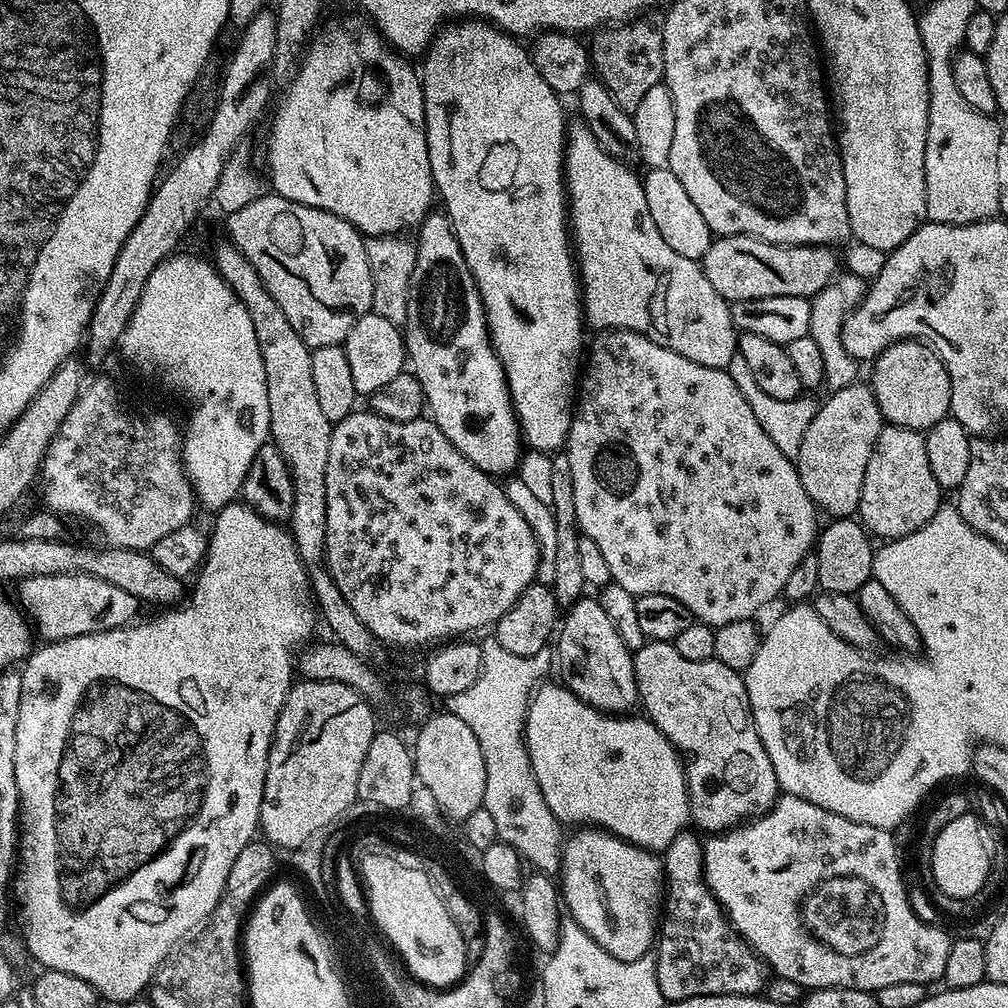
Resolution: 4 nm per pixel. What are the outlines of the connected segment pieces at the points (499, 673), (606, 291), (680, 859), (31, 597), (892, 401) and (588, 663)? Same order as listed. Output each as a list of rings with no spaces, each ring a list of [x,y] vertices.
[[[488,638],[482,644],[482,670],[474,686],[470,686],[470,690],[462,690],[462,694],[443,697],[442,704],[452,715],[462,718],[462,722],[466,722],[470,730],[474,730],[474,738],[478,738],[478,746],[482,746],[482,762],[486,762],[486,794],[482,807],[490,810],[498,826],[500,840],[517,848],[529,865],[536,864],[534,868],[537,873],[556,874],[560,870],[562,855],[562,825],[550,806],[546,806],[542,790],[538,790],[538,782],[534,778],[530,754],[524,741],[524,719],[528,713],[528,704],[532,701],[534,689],[547,677],[544,675],[551,664],[553,667],[554,652],[551,647],[538,650],[538,654],[523,656],[510,654],[510,650],[502,650],[495,638]]]
[[[575,122],[576,124],[569,123],[566,128],[566,143],[564,146],[564,187],[568,198],[568,218],[570,221],[570,240],[574,245],[574,259],[578,269],[578,279],[580,282],[580,299],[584,306],[584,318],[589,329],[596,328],[595,330],[615,330],[617,328],[625,328],[631,332],[642,334],[646,338],[650,338],[650,342],[658,342],[658,346],[666,346],[670,350],[674,350],[678,354],[682,354],[686,358],[690,358],[694,362],[698,362],[702,366],[710,366],[711,368],[727,369],[728,361],[733,355],[738,352],[738,332],[732,325],[731,310],[729,301],[722,298],[722,294],[718,294],[718,290],[714,290],[714,286],[710,286],[710,278],[706,278],[703,267],[697,261],[690,258],[682,258],[682,254],[677,254],[675,250],[670,250],[666,246],[666,241],[662,239],[662,234],[658,234],[658,226],[654,226],[654,218],[650,218],[650,206],[646,206],[646,194],[644,193],[644,185],[639,175],[635,176],[631,172],[629,165],[622,160],[616,160],[610,154],[606,154],[606,150],[602,150],[602,146],[598,146],[598,138],[594,138],[594,134],[590,134],[588,127],[583,122]]]
[[[692,830],[679,832],[674,842],[670,842],[670,846],[664,849],[662,863],[666,895],[662,905],[662,919],[658,925],[658,939],[654,945],[654,959],[658,974],[658,990],[662,990],[665,1001],[699,996],[743,998],[763,993],[770,979],[770,969],[764,959],[732,927],[731,922],[724,915],[724,909],[708,889],[708,884],[704,881],[704,846],[701,837]]]
[[[81,572],[25,576],[19,581],[18,587],[19,607],[34,625],[35,635],[39,639],[41,636],[44,642],[69,640],[75,636],[129,627],[139,617],[136,615],[142,608],[141,601],[136,600],[134,594],[126,594],[126,590],[111,582]]]
[[[899,340],[886,350],[879,352],[871,361],[872,380],[870,387],[878,402],[878,410],[884,415],[888,424],[897,424],[915,432],[924,432],[933,428],[938,422],[949,419],[952,411],[952,383],[946,366],[938,358],[938,354],[928,345],[918,340]]]
[[[581,598],[563,613],[558,624],[558,635],[554,640],[554,652],[558,657],[558,668],[560,664],[559,679],[564,687],[582,698],[582,702],[609,714],[628,714],[635,709],[632,707],[637,707],[640,695],[634,678],[633,653],[626,646],[626,642],[622,642],[618,630],[614,630],[614,622],[606,618],[606,610],[602,610],[599,599]]]

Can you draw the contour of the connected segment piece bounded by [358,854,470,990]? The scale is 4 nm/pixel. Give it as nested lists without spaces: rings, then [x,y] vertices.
[[[363,855],[358,862],[358,876],[362,881],[364,899],[367,900],[368,914],[371,922],[379,931],[384,931],[383,939],[398,953],[399,959],[415,979],[436,990],[459,985],[466,975],[470,964],[466,941],[458,934],[458,926],[450,918],[434,880],[426,876],[425,869],[400,868],[400,865],[387,860],[385,856]]]

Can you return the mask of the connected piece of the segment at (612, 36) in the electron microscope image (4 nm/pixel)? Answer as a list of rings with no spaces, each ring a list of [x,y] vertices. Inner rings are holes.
[[[633,18],[615,26],[605,27],[591,37],[593,40],[592,44],[590,43],[590,64],[595,75],[610,90],[614,102],[618,102],[618,106],[630,113],[636,111],[646,90],[664,79],[661,25],[651,24],[644,19]]]

